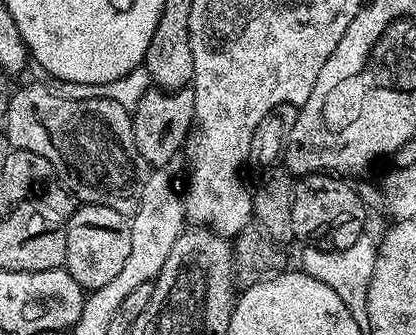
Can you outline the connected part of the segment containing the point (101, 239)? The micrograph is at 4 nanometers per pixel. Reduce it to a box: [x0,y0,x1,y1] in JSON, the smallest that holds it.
[65,205,131,289]

